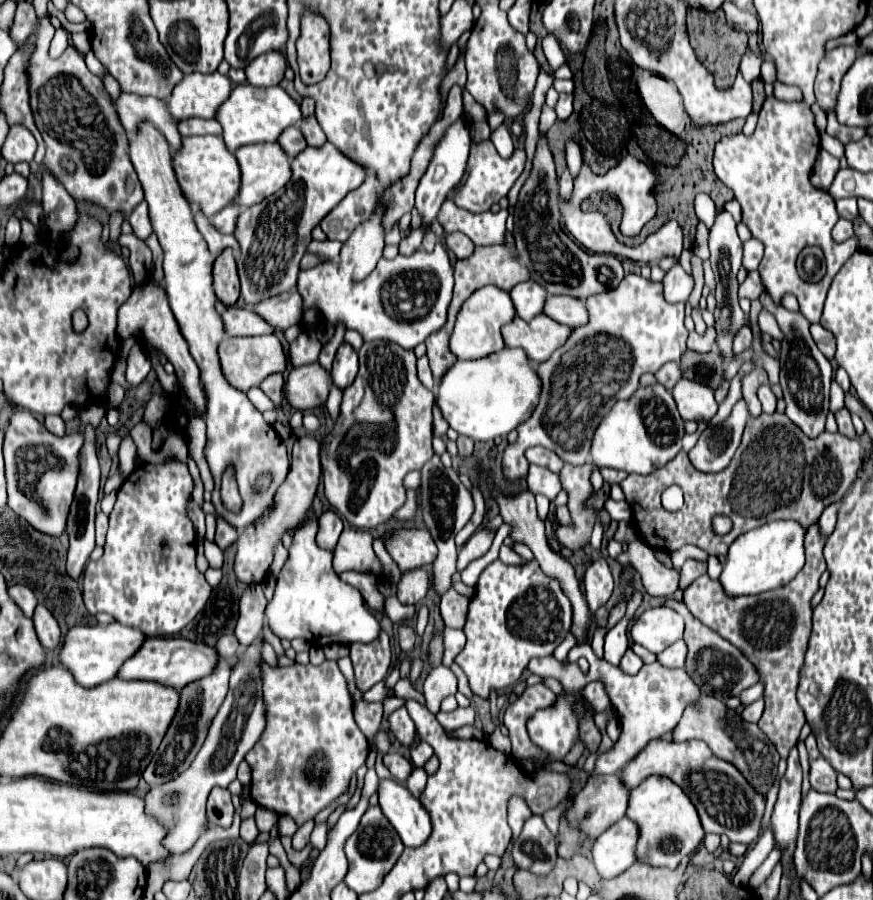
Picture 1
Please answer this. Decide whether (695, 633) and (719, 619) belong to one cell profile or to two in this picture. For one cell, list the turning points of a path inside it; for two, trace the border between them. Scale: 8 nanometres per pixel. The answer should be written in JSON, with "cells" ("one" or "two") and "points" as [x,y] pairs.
{"cells":"two","points":[[682,601],[686,608],[702,624],[705,624],[714,632],[720,634],[722,638],[734,644],[754,664],[758,669],[760,682]]}

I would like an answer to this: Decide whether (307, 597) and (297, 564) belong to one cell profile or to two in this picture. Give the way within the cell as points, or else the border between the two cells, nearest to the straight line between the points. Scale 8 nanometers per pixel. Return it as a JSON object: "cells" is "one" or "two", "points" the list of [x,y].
{"cells":"one","points":[[310,581]]}

